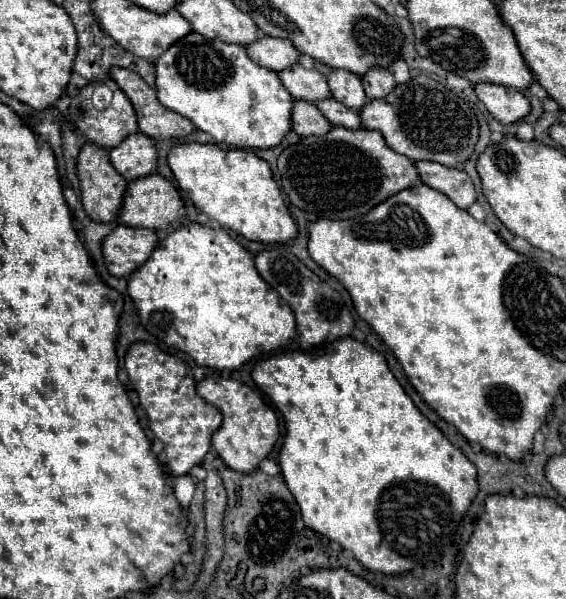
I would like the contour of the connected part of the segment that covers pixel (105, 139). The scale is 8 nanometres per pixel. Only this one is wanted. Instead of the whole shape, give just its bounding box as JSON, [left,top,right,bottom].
[71,79,137,149]

